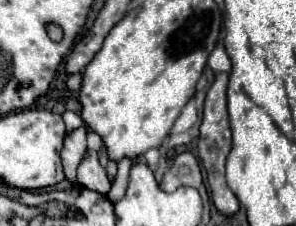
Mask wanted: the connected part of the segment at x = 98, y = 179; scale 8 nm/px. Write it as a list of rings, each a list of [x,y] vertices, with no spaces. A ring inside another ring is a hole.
[[[87,151],[85,159],[81,161],[81,165],[77,167],[77,181],[93,191],[99,191],[103,195],[109,193],[111,189],[111,181],[107,177],[107,171],[103,169],[101,161],[99,161],[99,153],[97,151]]]

